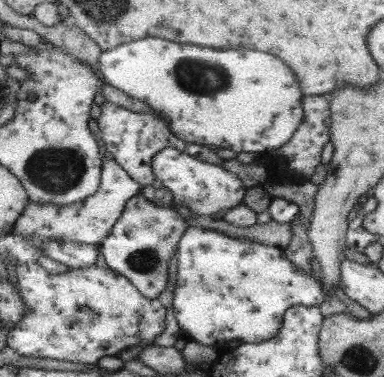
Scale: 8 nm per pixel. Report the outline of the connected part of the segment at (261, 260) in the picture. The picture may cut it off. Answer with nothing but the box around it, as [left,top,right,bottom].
[174,226,325,344]

